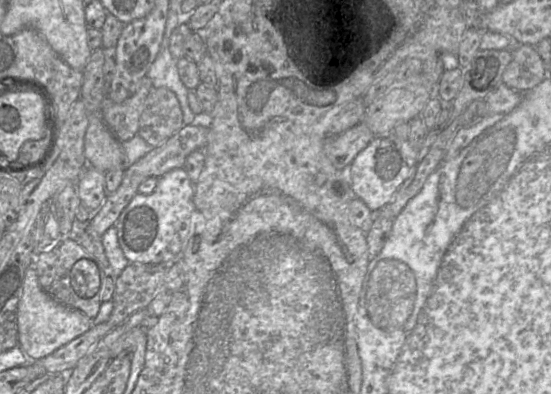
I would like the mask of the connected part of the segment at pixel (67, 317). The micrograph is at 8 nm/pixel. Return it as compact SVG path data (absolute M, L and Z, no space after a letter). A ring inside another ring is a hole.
M33 267L26 271L23 291L17 311L18 346L24 352L27 364L43 359L92 327L92 319L82 311L69 308L53 300L41 288Z

